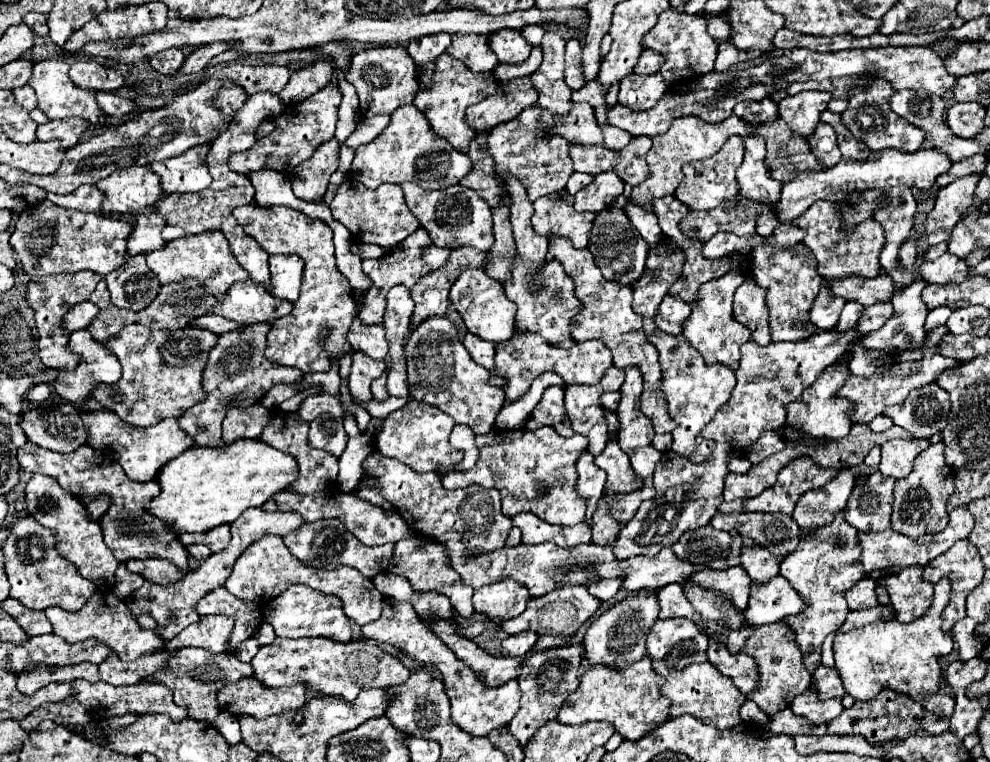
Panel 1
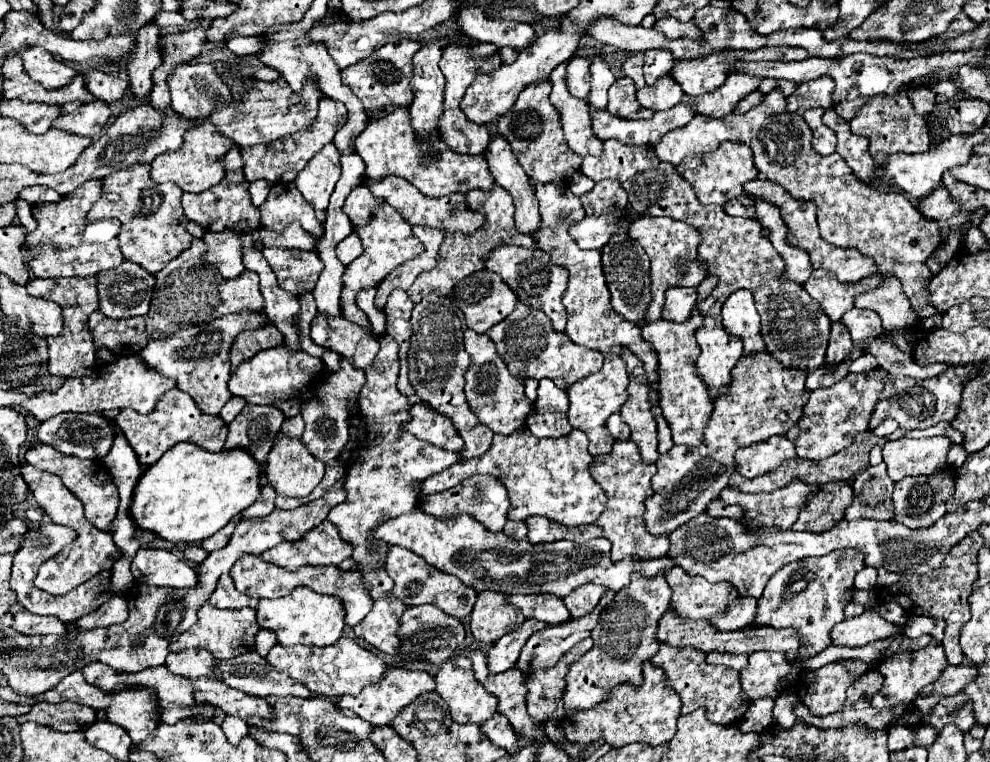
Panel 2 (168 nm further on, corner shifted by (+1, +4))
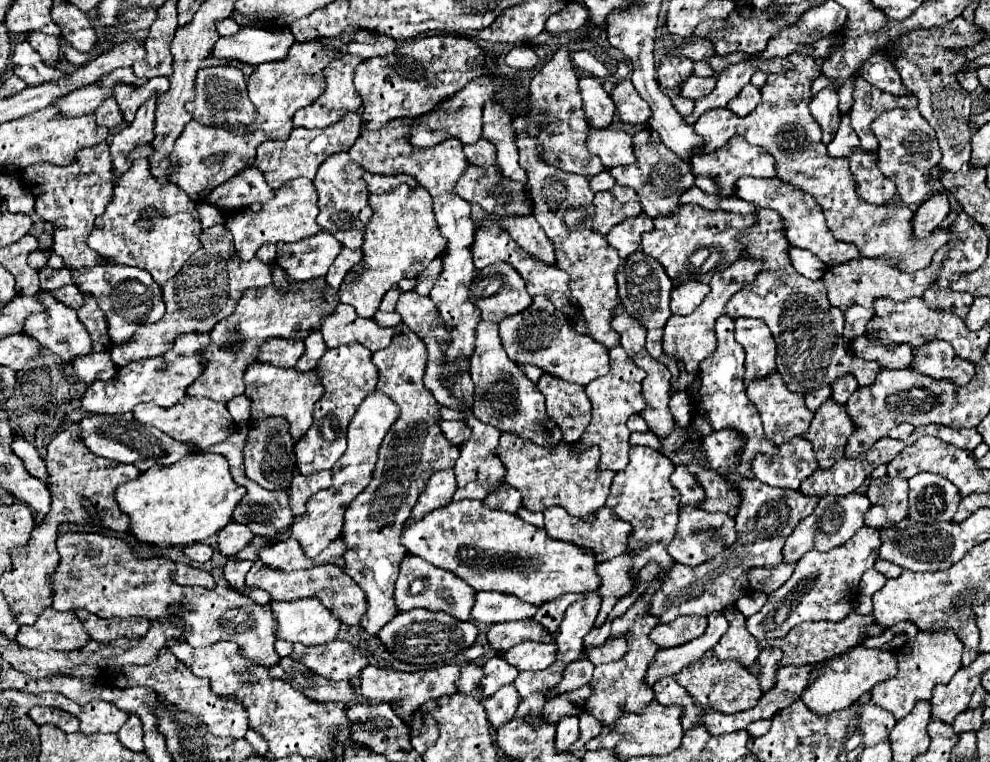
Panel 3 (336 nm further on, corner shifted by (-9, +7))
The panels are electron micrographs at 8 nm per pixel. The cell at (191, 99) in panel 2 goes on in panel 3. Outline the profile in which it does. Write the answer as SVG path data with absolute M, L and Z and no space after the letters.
M212 66L202 68L196 74L196 86L194 86L196 98L194 102L186 102L186 110L192 114L192 118L206 126L234 126L234 124L252 124L254 122L254 104L248 100L246 94L246 80L240 68L236 66Z

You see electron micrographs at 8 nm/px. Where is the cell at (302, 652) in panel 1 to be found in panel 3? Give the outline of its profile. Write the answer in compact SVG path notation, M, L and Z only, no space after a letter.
M334 640L322 646L294 644L290 658L302 662L314 674L330 678L334 682L354 680L360 676L362 668L368 666L366 654L350 642L342 640Z

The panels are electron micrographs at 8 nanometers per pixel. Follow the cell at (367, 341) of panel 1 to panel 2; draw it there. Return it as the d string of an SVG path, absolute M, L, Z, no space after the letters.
M382 203L382 205L378 205L376 209L372 209L372 219L370 219L370 223L360 225L360 227L354 227L354 233L356 233L358 239L362 241L364 253L362 253L358 259L354 259L354 261L346 267L346 271L344 271L344 275L342 275L340 307L342 307L342 315L344 315L348 321L352 321L352 323L356 323L356 325L360 325L360 327L364 327L364 329L370 331L370 321L368 321L368 317L362 315L362 311L360 311L358 305L356 305L356 293L358 293L360 289L370 289L370 287L380 285L380 281L382 281L384 277L388 277L388 273L392 273L396 267L400 267L402 263L406 263L406 261L418 257L418 255L424 251L424 245L414 237L410 223L408 223L396 209L392 209L388 203Z

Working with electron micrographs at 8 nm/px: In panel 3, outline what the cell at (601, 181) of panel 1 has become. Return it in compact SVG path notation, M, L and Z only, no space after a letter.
M616 184L614 188L606 192L596 192L594 198L596 216L594 216L594 230L600 234L606 234L614 224L622 222L628 216L638 216L642 212L636 190L630 190L630 186Z

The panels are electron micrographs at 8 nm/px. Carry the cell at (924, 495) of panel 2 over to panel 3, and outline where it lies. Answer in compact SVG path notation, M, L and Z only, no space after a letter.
M920 472L908 480L910 518L916 522L952 522L962 500L958 488L936 474Z

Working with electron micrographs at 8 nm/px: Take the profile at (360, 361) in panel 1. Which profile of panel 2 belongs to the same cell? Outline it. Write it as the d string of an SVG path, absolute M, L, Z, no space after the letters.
M316 313L310 325L310 339L326 349L342 353L354 367L368 369L380 349L378 339L342 315L326 317Z

